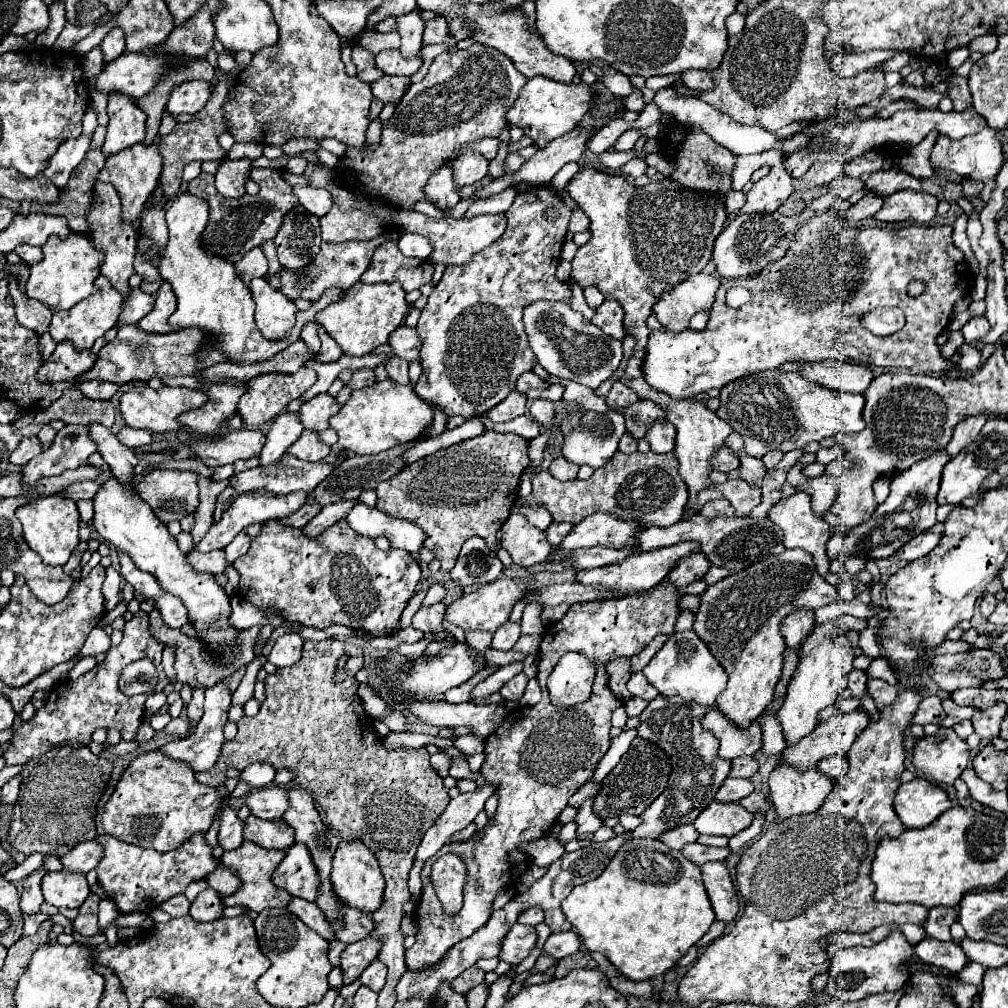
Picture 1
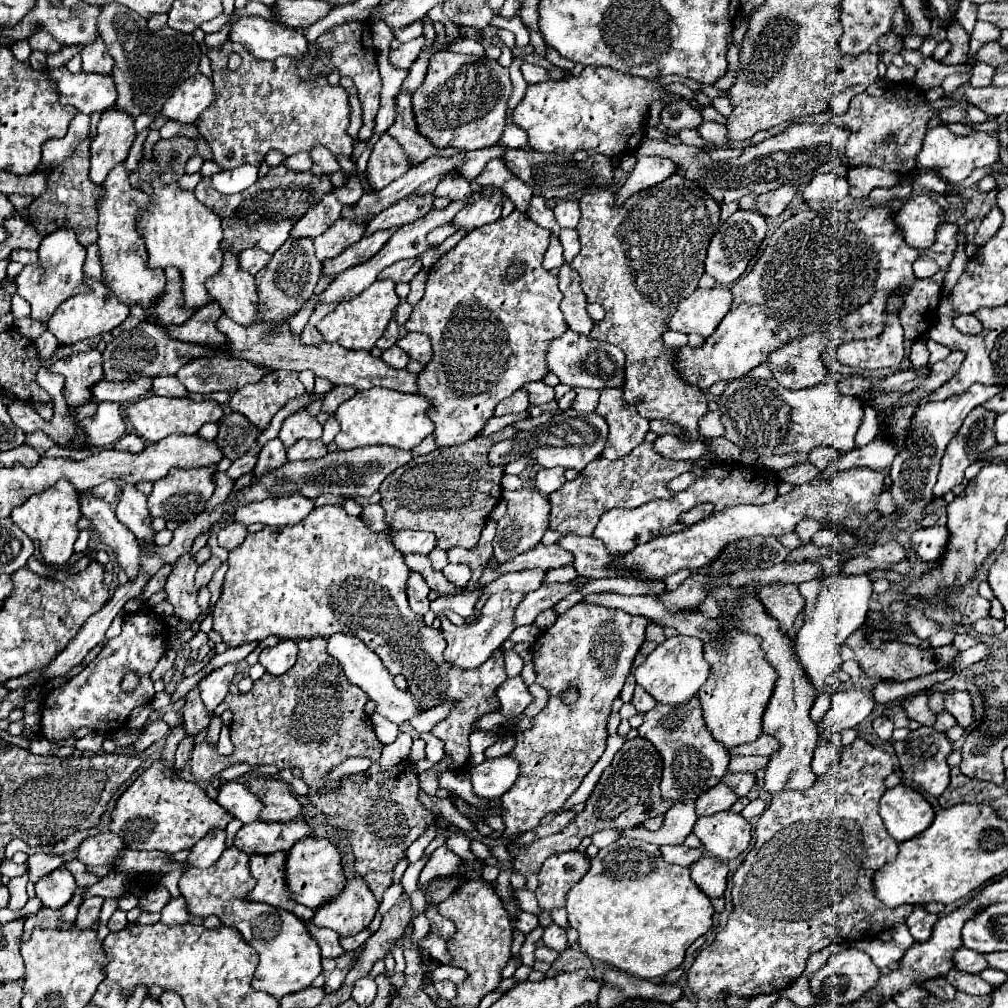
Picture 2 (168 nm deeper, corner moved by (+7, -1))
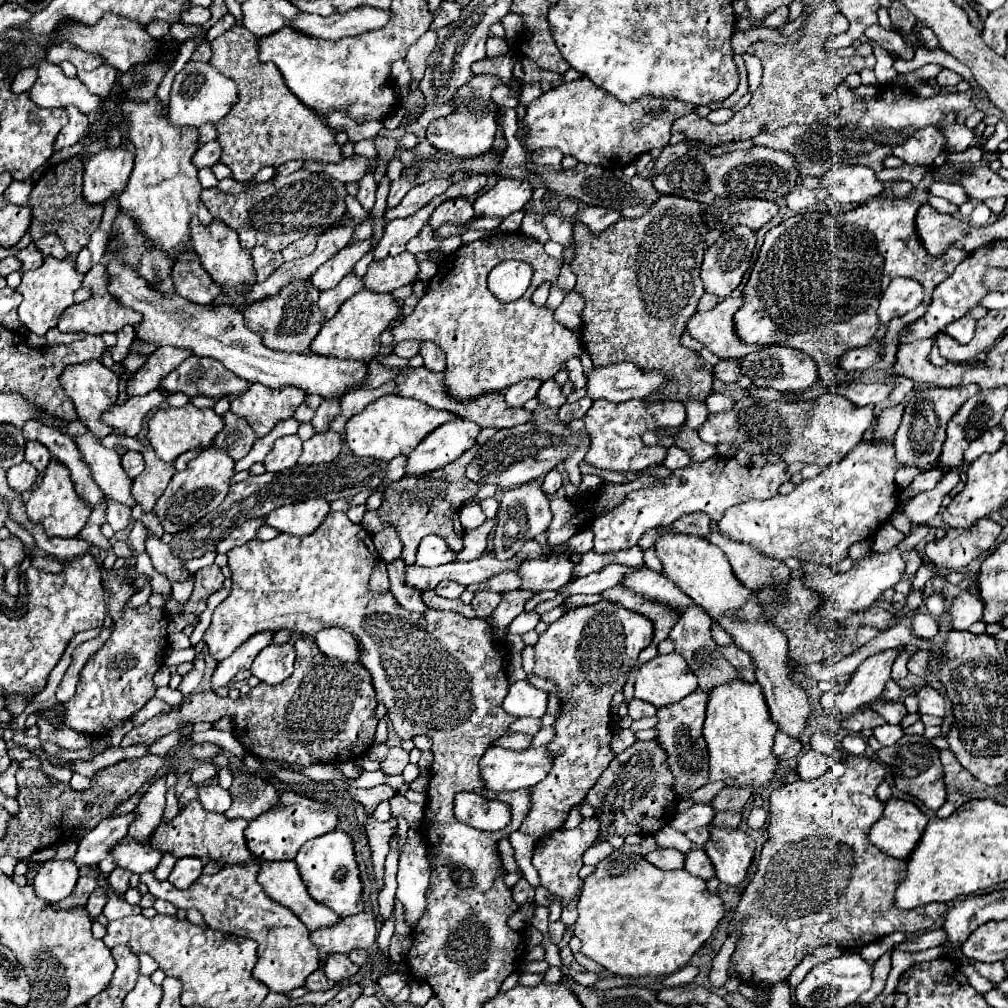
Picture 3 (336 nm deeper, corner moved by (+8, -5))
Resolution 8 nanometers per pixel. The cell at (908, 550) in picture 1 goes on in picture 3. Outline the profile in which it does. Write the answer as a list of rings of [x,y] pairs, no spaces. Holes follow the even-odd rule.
[[[976,520],[976,528],[950,528],[944,538],[926,544],[926,556],[936,568],[960,570],[986,550],[996,548],[1002,526],[994,520]]]

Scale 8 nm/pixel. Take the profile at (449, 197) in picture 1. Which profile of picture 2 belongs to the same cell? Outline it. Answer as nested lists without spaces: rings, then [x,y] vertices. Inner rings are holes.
[[[425,192],[421,196],[405,196],[397,204],[391,204],[385,212],[379,212],[367,226],[365,226],[365,236],[373,234],[375,230],[381,228],[393,228],[393,226],[403,226],[413,220],[423,218],[431,208],[433,208],[433,192]]]

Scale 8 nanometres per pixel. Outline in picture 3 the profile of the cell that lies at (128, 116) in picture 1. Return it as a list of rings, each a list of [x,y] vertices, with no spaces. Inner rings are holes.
[[[130,146],[104,148],[100,154],[84,162],[84,188],[82,196],[88,204],[104,204],[112,196],[120,196],[128,184],[134,166]]]

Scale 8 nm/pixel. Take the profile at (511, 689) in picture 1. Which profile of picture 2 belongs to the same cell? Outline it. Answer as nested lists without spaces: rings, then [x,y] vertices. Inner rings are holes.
[[[521,676],[515,678],[507,678],[499,688],[497,688],[497,698],[501,702],[499,712],[505,718],[513,718],[523,714],[525,706],[531,702],[531,694],[523,682]]]

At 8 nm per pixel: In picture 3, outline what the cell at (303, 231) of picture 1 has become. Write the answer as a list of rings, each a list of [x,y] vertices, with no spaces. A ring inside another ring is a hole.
[[[294,280],[278,296],[244,308],[246,324],[264,338],[264,344],[268,348],[290,354],[306,354],[326,320],[318,308],[318,296],[320,292],[308,280]]]

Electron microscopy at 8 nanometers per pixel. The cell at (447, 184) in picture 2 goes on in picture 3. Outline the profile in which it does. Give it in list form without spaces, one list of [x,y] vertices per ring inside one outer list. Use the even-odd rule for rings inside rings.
[[[456,198],[456,200],[446,200],[442,202],[432,218],[430,218],[430,226],[432,230],[444,226],[444,224],[464,224],[468,220],[474,218],[474,208],[466,198]]]

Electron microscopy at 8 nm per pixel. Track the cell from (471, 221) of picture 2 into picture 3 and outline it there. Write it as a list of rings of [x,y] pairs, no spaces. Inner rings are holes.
[[[498,178],[498,182],[494,184],[494,188],[490,188],[490,192],[476,198],[474,212],[476,218],[484,218],[484,216],[506,218],[522,210],[522,206],[528,200],[532,200],[530,182],[516,180],[516,178]]]

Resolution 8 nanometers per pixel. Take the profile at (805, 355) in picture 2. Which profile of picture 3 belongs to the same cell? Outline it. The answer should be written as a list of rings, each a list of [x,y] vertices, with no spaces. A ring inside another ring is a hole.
[[[766,346],[760,352],[740,358],[740,370],[744,376],[752,380],[754,386],[774,388],[780,392],[802,392],[818,380],[814,360],[808,354],[796,348],[786,348],[786,346]]]

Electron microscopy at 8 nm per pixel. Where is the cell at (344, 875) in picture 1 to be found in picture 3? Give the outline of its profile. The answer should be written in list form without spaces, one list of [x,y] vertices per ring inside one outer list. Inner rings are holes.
[[[362,912],[344,918],[332,928],[312,932],[312,942],[318,948],[320,962],[324,962],[328,954],[350,954],[356,948],[368,950],[376,942],[376,934],[376,916],[372,912]]]

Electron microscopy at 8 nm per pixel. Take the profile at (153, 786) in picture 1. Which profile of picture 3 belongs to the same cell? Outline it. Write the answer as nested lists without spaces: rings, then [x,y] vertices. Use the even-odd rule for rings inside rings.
[[[198,800],[190,802],[170,824],[160,824],[158,830],[150,838],[150,846],[158,848],[160,852],[170,852],[174,858],[184,858],[184,856],[196,856],[202,860],[202,864],[208,864],[210,860],[218,860],[222,866],[234,866],[234,864],[252,864],[260,862],[248,852],[244,830],[248,822],[238,818],[238,820],[228,820],[224,814],[208,812],[202,808]]]

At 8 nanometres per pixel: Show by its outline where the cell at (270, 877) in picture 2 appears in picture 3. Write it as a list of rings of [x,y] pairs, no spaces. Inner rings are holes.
[[[264,862],[258,882],[276,902],[292,908],[292,912],[308,926],[310,932],[338,924],[342,918],[328,906],[318,904],[308,896],[294,862]]]

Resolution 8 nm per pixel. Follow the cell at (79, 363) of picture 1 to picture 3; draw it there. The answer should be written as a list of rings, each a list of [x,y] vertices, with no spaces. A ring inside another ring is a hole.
[[[90,360],[90,362],[82,362],[82,364],[74,364],[64,368],[62,376],[60,376],[60,384],[66,390],[68,398],[74,402],[76,410],[78,410],[78,420],[90,430],[94,432],[98,438],[104,438],[108,434],[112,434],[112,426],[102,422],[102,414],[116,404],[118,398],[118,376],[106,368],[104,364],[100,364],[98,360]]]

